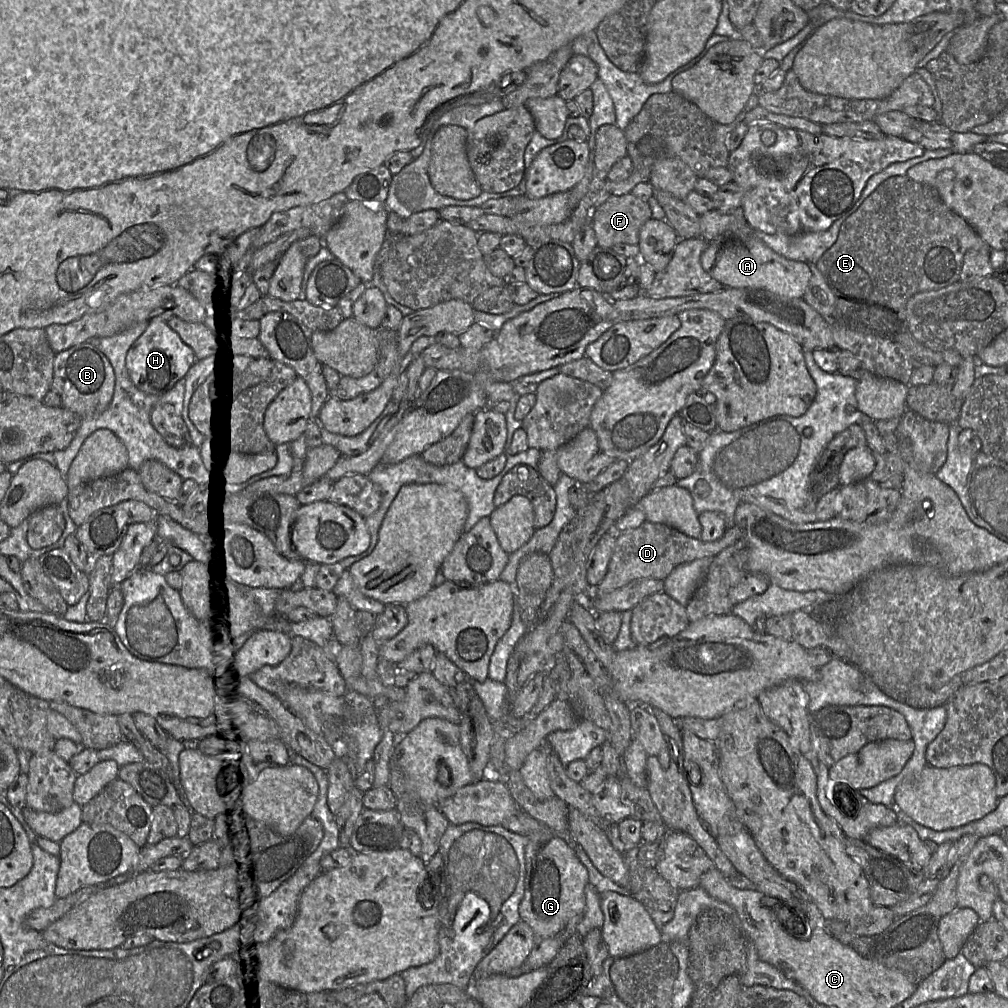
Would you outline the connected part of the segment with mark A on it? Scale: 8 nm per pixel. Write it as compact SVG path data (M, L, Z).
M745 217L735 220L723 233L709 243L700 257L702 268L723 287L765 289L788 298L802 298L806 290L810 270L806 263L787 259L770 249L747 223Z

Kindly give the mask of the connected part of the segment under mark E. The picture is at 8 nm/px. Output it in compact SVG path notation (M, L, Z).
M897 175L880 183L858 209L845 219L837 240L815 266L834 296L833 316L839 324L901 345L907 351L913 368L941 364L958 367L963 357L956 350L935 351L912 336L905 308L912 296L959 281L964 255L968 250L990 253L992 249L962 217L945 205L934 186L916 182L907 175Z

